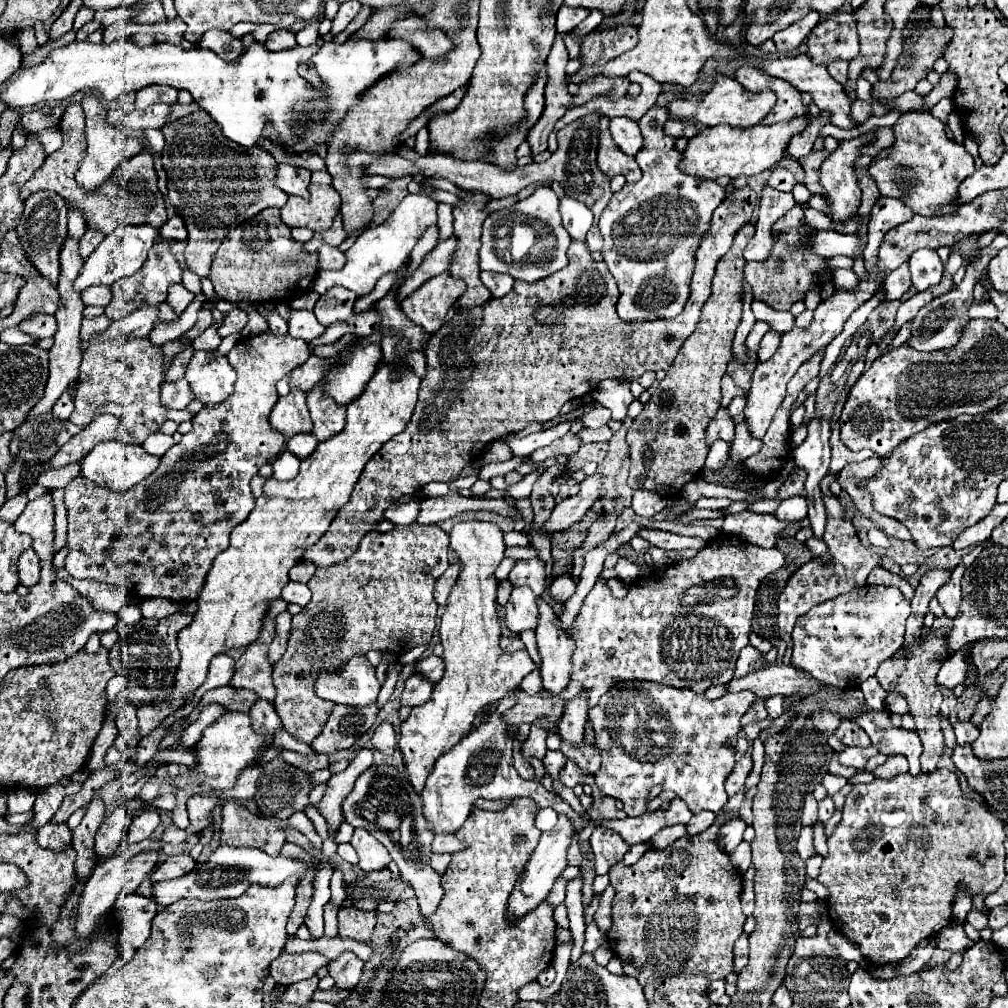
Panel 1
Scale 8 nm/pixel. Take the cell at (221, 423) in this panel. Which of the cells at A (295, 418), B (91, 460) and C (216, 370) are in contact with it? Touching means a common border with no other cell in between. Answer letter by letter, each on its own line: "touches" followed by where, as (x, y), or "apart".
A: touches (271, 426)
B: touches (120, 490)
C: touches (234, 385)

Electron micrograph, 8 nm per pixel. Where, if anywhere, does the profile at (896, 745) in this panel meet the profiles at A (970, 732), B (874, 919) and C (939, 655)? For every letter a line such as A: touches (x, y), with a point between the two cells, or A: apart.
A: apart
B: touches (913, 774)
C: touches (922, 749)

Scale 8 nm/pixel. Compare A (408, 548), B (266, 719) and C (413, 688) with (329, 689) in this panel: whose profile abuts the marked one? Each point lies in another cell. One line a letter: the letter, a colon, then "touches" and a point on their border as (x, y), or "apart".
A: touches (331, 669)
B: apart
C: apart

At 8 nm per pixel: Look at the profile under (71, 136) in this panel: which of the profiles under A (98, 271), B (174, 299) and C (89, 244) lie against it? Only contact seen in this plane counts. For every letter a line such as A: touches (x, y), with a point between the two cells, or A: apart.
A: touches (139, 224)
B: apart
C: touches (97, 230)

